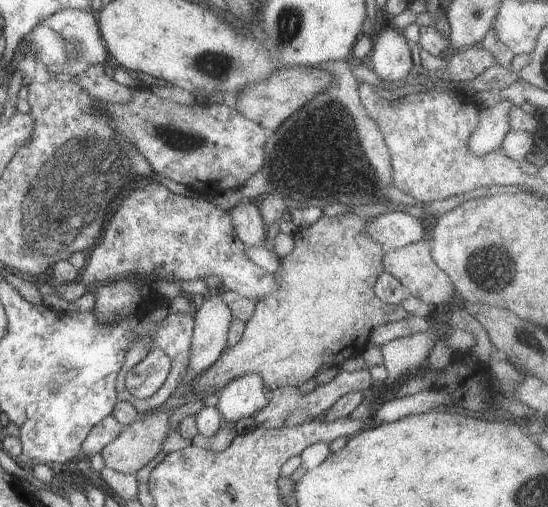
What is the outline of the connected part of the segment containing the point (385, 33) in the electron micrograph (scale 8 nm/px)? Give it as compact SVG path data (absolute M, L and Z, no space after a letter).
M386 28L379 33L368 56L372 60L372 71L386 84L400 82L416 70L411 57L412 44L401 30Z

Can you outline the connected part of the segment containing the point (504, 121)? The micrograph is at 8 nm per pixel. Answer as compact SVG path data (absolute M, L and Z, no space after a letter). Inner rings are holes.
M501 100L481 110L478 126L466 141L471 153L482 156L502 145L511 129L510 100Z

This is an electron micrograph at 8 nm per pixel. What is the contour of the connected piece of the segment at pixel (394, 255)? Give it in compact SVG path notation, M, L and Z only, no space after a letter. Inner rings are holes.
M428 239L407 244L406 246L386 251L383 260L384 271L395 276L407 290L408 294L428 303L434 310L440 304L454 302L454 285L450 277L435 263Z

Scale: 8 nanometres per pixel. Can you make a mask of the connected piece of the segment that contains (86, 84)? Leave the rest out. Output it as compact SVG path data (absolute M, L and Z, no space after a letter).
M94 64L86 68L75 83L88 92L88 96L97 100L106 100L106 102L116 102L117 104L128 104L134 94L133 88L118 84L113 78L105 74L102 64Z

